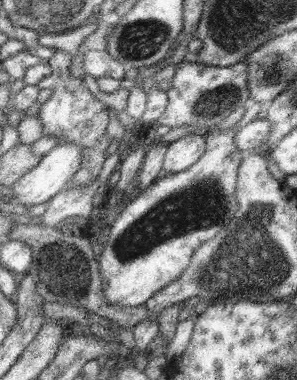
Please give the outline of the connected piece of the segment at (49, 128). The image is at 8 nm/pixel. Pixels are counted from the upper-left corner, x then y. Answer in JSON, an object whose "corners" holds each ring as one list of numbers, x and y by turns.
{"corners":[[55,49,54,56,44,60,44,63,52,68,52,73,47,77,42,77,35,84,36,88,51,90,49,98,35,114,38,115,42,125,42,136,57,138,59,144,73,144,81,148,78,171,74,172,74,176,66,182,65,187,68,189,76,187,76,185,88,185,90,179,97,177,98,171,100,171,100,167,102,167,106,158,106,148,110,143,105,136,105,129,108,124,107,107,90,93,82,78,70,78,68,76,67,68,71,57,69,54]]}

